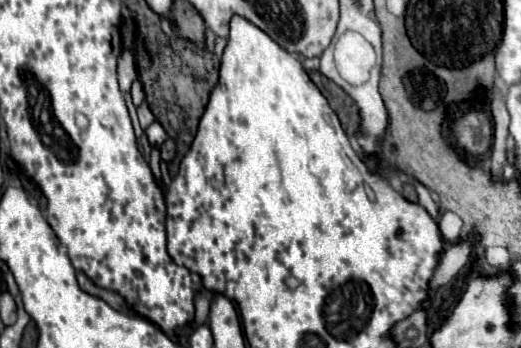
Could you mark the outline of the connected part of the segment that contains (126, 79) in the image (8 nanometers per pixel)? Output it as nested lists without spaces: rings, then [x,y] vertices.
[[[123,51],[119,57],[119,89],[127,93],[131,83],[137,79],[137,63],[133,51]]]

